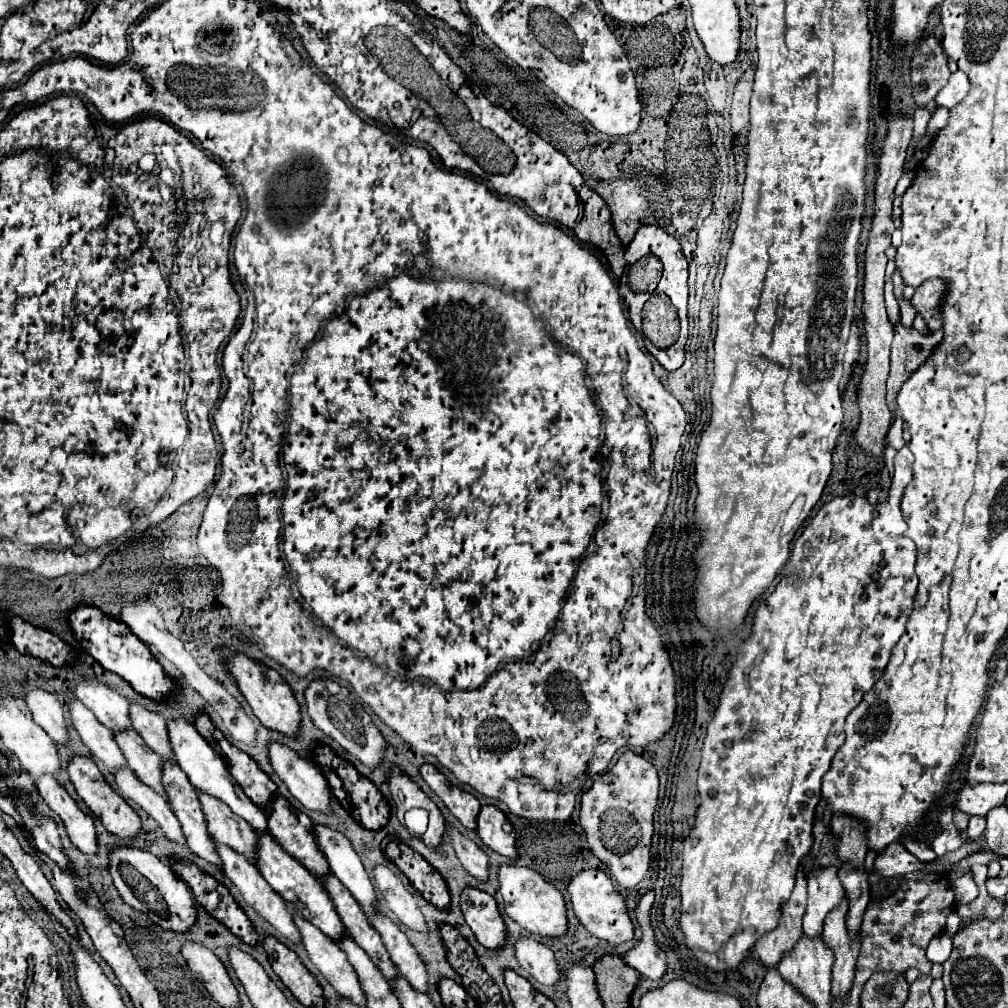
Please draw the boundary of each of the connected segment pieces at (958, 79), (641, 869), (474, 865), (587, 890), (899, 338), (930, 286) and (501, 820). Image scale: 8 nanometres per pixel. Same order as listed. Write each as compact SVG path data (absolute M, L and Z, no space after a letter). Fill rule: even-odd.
M956 71L956 73L952 73L948 85L936 95L936 105L952 109L954 105L958 105L966 97L968 91L970 91L968 77L962 71Z
M624 753L618 763L612 767L606 777L600 777L594 781L592 789L582 795L582 807L580 807L580 825L586 831L588 845L592 853L606 865L614 881L622 889L634 889L648 873L650 867L650 845L652 845L652 835L654 835L654 809L658 805L658 773L656 767L642 755L638 753Z
M448 825L448 835L452 839L452 845L454 845L454 851L460 859L460 863L464 865L464 869L474 875L474 879L478 879L480 883L486 883L488 881L488 855L468 837L460 835L454 827Z
M582 871L578 877L574 877L568 885L568 893L572 897L572 907L580 923L598 939L604 939L612 945L620 945L626 941L632 941L634 937L634 923L628 915L628 907L624 897L616 891L614 883L608 879L604 871Z
M902 323L896 325L892 341L892 369L888 377L886 395L886 403L890 409L896 409L896 393L902 387L902 383L912 375L912 371L918 369L918 363L922 363L928 357L930 347L938 341L942 341L942 333L922 335L914 327L904 327Z
M928 279L920 287L916 287L916 293L912 297L912 305L916 311L924 317L930 317L930 329L938 331L942 327L940 321L940 303L946 293L946 283L942 279Z
M484 805L480 815L478 815L478 835L480 839L496 853L510 857L510 859L518 859L518 851L516 851L516 835L510 835L512 827L508 827L508 819L506 815L492 805Z

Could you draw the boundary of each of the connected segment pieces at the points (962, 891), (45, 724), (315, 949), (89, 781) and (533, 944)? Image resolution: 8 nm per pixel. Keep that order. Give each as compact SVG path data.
M970 871L964 873L962 877L954 879L952 885L954 885L954 893L956 893L956 903L960 903L960 905L972 903L978 897L978 885L974 883L974 877Z
M32 689L26 695L26 705L34 717L34 721L52 737L56 745L68 743L68 725L64 719L62 703L56 699L56 695L46 693L42 689Z
M290 905L290 909L294 915L294 923L302 931L304 949L308 951L310 961L318 967L318 971L328 979L328 983L342 997L350 999L358 1007L366 1007L366 995L362 991L358 975L356 975L354 967L350 965L346 953L334 941L326 939L326 935L322 935L318 931L318 927L314 927L306 919L302 919L302 915L296 913L294 905Z
M72 757L70 765L68 765L68 775L78 791L78 795L82 797L82 801L90 807L90 811L104 823L106 831L120 837L120 839L136 839L142 831L142 821L138 817L138 813L104 781L102 773L98 771L98 767L94 765L92 759L88 757Z
M520 939L516 943L516 959L520 965L542 985L552 987L562 979L562 971L558 969L558 961L544 943L534 939Z

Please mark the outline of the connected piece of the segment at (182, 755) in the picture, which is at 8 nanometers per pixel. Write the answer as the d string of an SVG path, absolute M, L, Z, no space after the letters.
M184 719L168 721L168 735L170 735L170 743L174 747L178 765L182 767L182 771L186 771L190 783L198 791L202 791L202 793L206 793L210 797L216 797L220 801L224 801L236 815L240 815L244 821L248 821L258 833L266 833L268 831L266 813L246 797L246 793L242 791L242 787L238 787L238 783L234 783L234 777L230 775L230 769L226 767L224 759L208 745L208 741L196 731L194 725L186 723Z

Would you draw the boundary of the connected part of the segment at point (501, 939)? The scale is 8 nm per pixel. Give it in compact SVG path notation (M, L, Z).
M466 887L462 893L462 913L480 945L492 951L506 945L506 923L492 895Z

